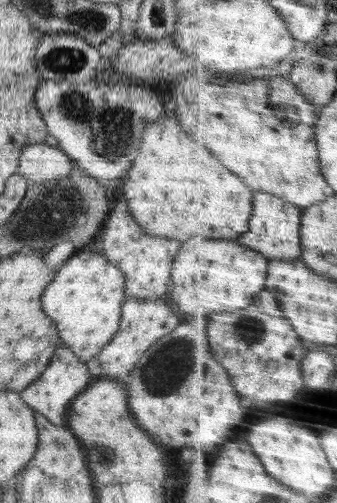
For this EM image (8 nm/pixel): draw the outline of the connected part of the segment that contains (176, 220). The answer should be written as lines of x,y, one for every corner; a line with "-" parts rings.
173,110
145,127
141,156
135,158
135,164
127,172
127,180
123,184
123,194
127,198
129,210
135,216
133,219
145,229
145,233
157,237
177,238
181,242
191,236
239,240
241,234
249,232
255,213
257,192
245,182
244,178
227,168
221,159
209,150
207,141
205,146
199,146
199,142
193,142
185,132
187,131
183,130

